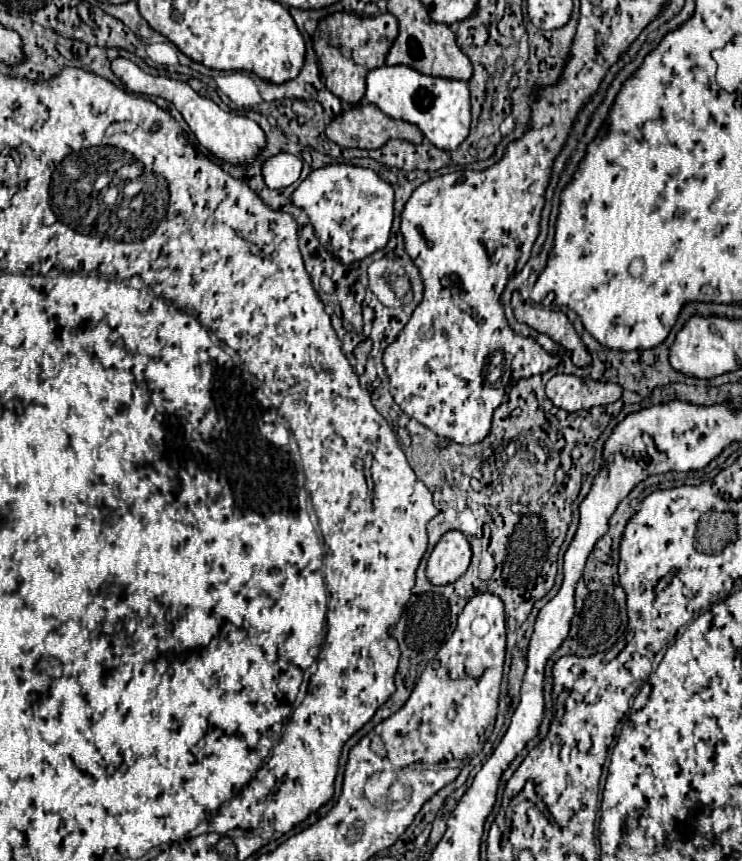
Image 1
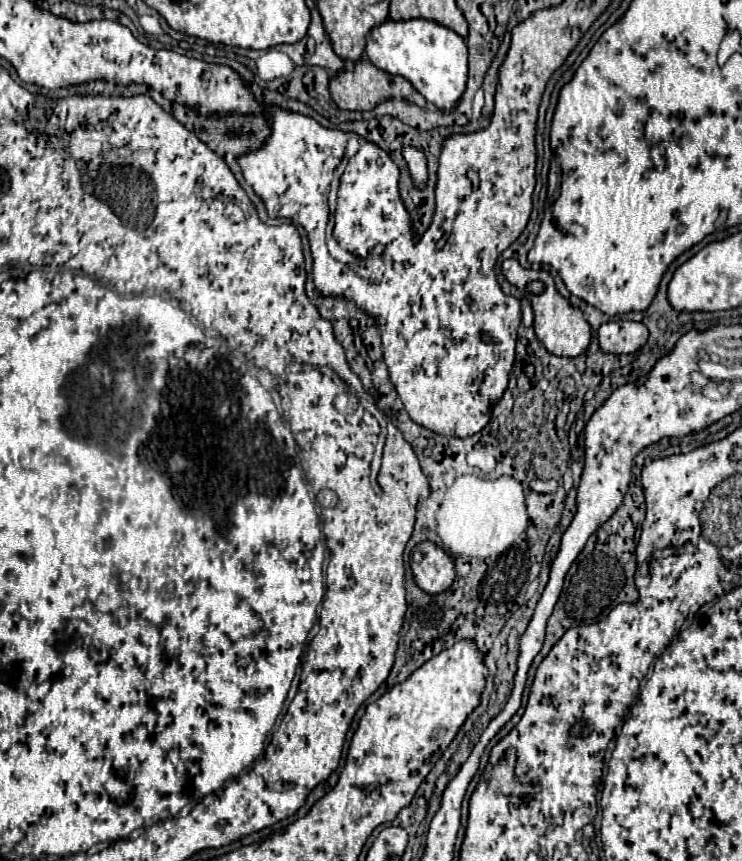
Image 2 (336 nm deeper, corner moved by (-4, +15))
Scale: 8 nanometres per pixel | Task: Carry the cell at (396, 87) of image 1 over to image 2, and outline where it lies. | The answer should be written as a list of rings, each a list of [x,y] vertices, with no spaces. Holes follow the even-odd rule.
[[[429,19],[385,21],[367,35],[367,57],[371,63],[391,75],[403,75],[413,87],[443,111],[451,111],[461,99],[467,83],[467,45],[453,29]]]

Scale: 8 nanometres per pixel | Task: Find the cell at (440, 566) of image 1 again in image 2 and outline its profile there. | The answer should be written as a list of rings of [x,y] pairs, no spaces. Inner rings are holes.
[[[431,541],[419,543],[415,551],[423,555],[421,561],[411,561],[411,571],[417,587],[429,595],[447,591],[455,579],[453,559],[449,553]]]

